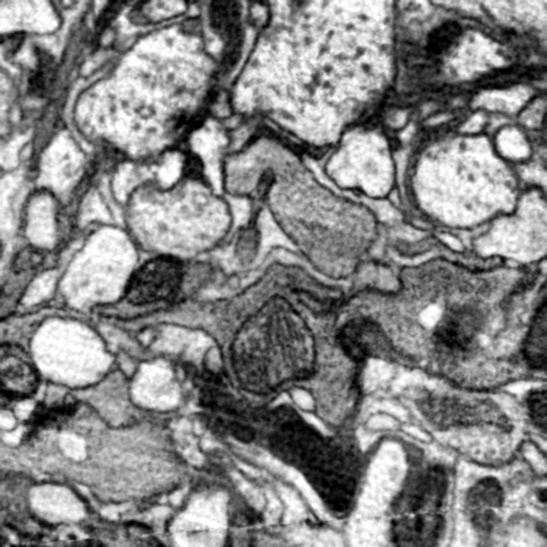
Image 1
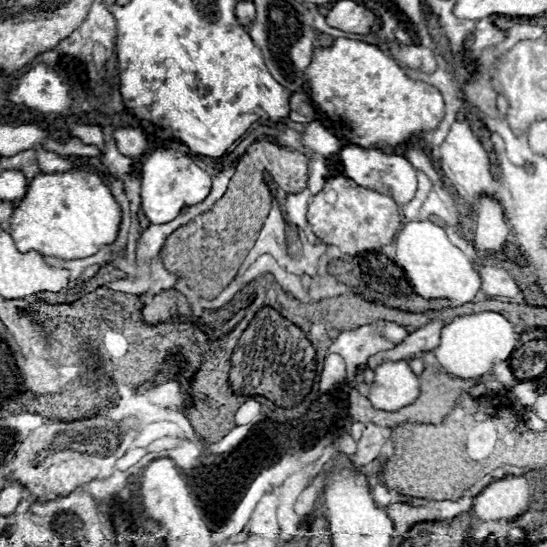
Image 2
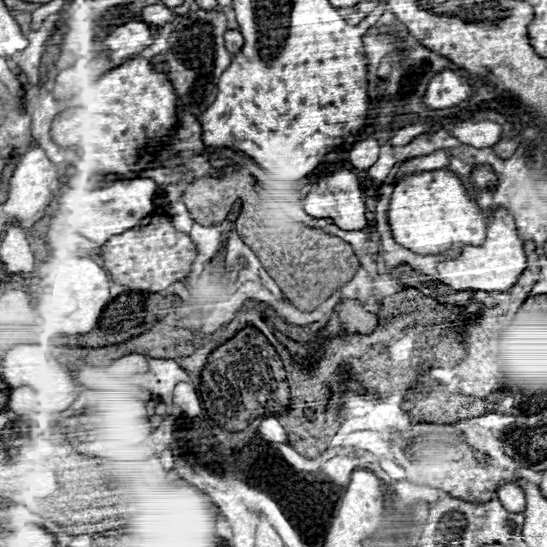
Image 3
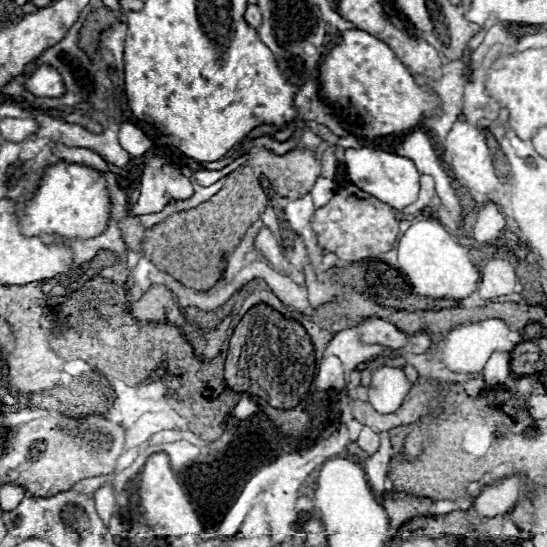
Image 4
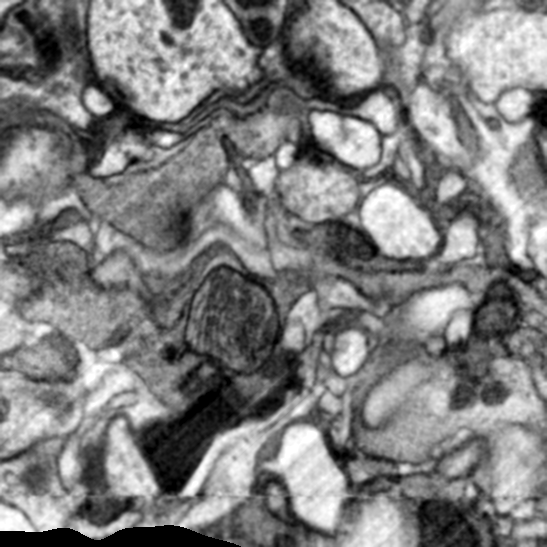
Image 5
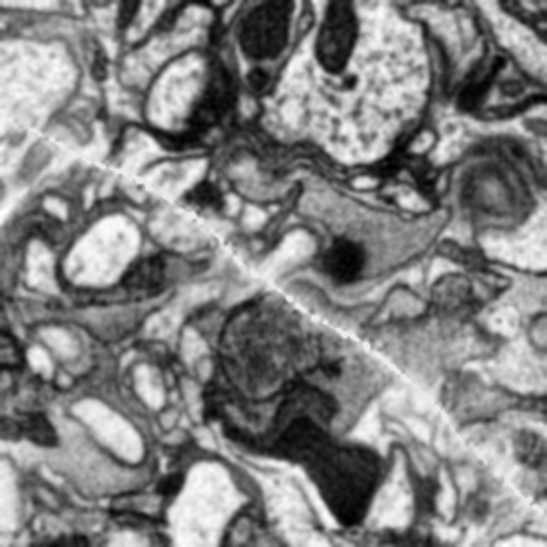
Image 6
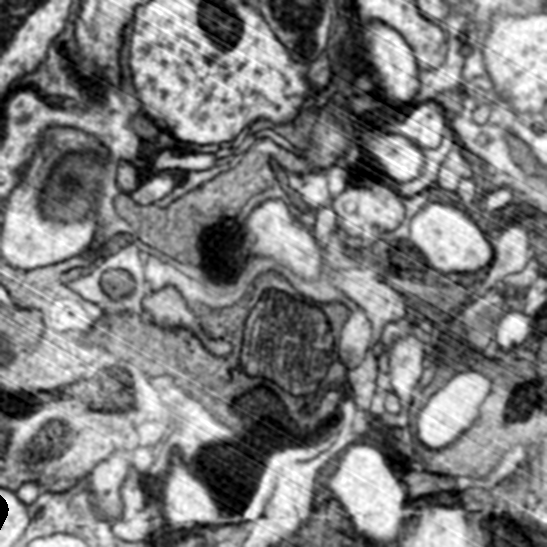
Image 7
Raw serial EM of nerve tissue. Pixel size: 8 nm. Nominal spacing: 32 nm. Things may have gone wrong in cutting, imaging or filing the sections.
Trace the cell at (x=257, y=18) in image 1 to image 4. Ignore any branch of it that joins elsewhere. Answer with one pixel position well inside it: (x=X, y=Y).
(x=254, y=16)

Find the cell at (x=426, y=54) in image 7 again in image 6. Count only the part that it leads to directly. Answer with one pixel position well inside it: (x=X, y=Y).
(x=193, y=26)

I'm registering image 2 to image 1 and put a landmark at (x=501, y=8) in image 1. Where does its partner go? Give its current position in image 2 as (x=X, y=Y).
(x=13, y=42)

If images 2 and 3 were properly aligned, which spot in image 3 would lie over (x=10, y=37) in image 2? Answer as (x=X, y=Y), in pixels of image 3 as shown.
(x=474, y=36)

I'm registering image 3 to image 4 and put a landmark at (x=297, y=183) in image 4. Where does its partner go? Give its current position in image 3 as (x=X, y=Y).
(x=204, y=209)

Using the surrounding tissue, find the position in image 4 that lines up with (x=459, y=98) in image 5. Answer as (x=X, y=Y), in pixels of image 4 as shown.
(x=496, y=135)

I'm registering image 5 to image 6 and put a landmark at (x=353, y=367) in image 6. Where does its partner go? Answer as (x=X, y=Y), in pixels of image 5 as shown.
(x=155, y=351)

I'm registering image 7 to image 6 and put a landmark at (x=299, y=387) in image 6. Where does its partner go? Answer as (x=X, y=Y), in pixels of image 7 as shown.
(x=263, y=388)

